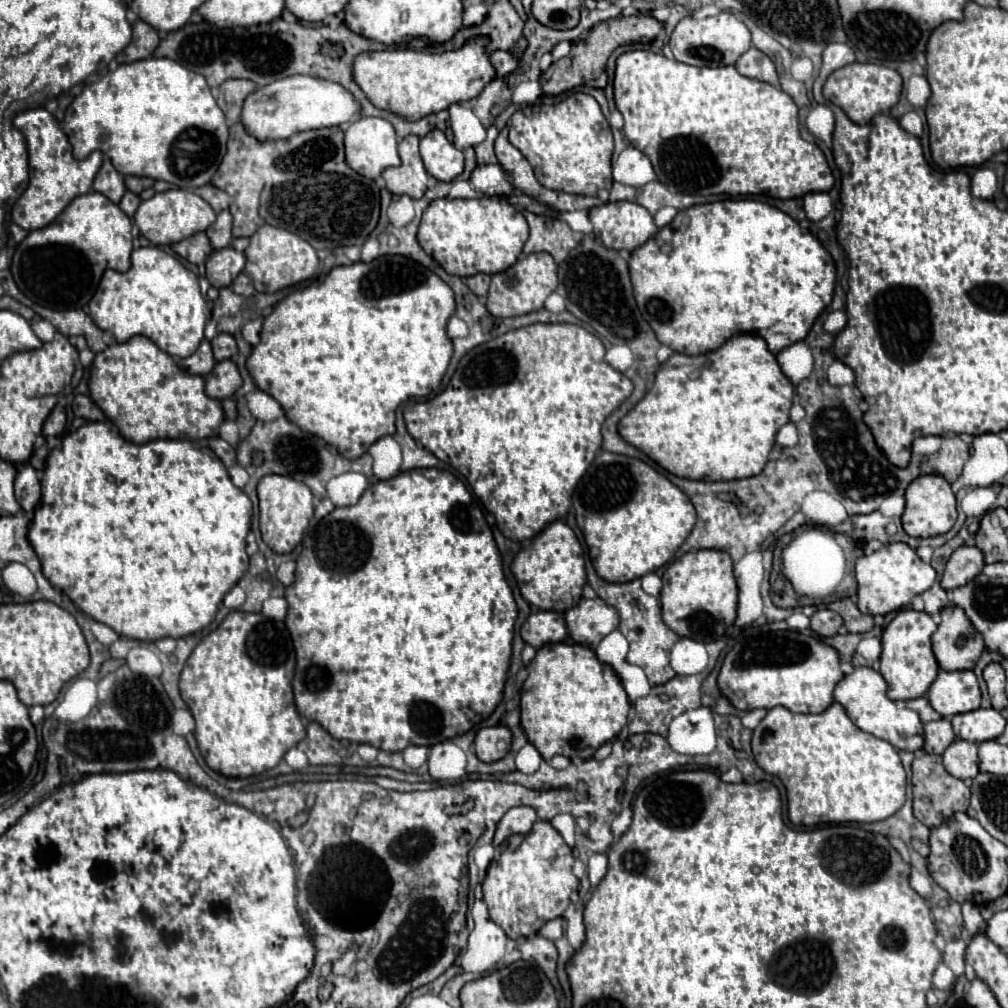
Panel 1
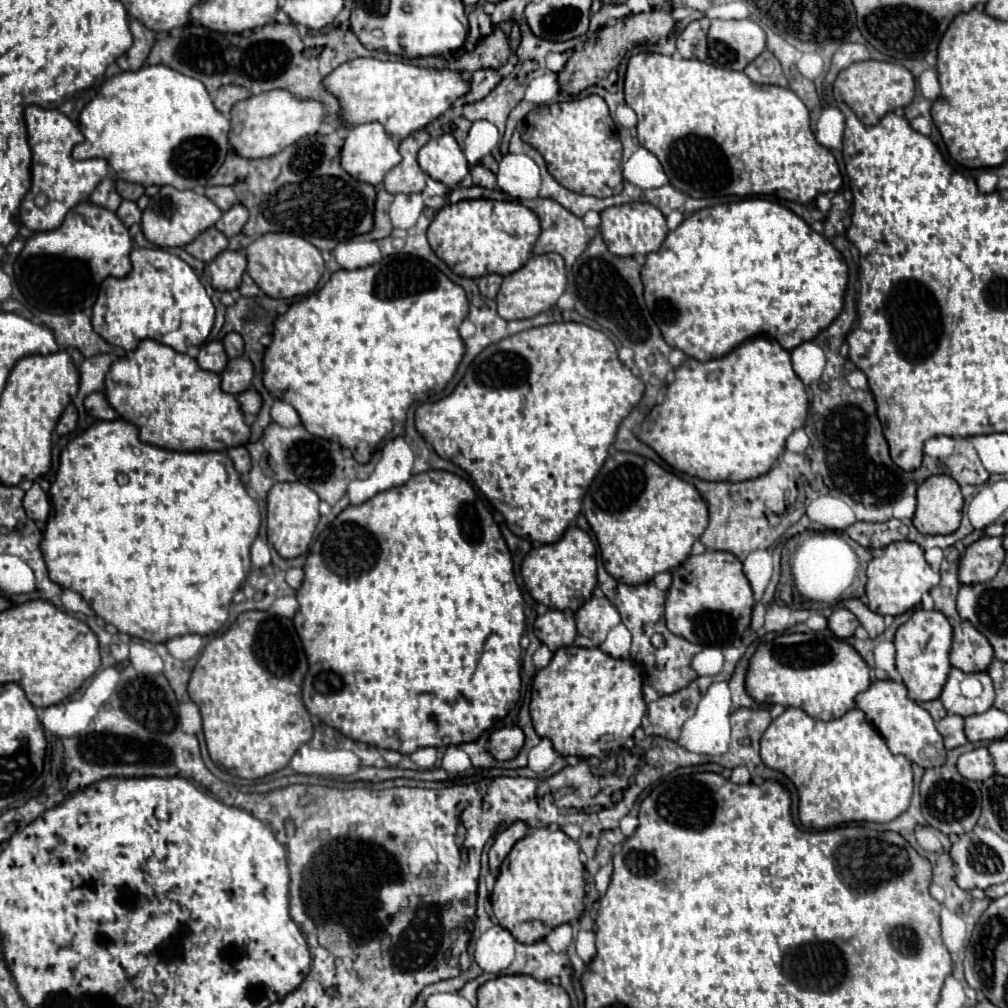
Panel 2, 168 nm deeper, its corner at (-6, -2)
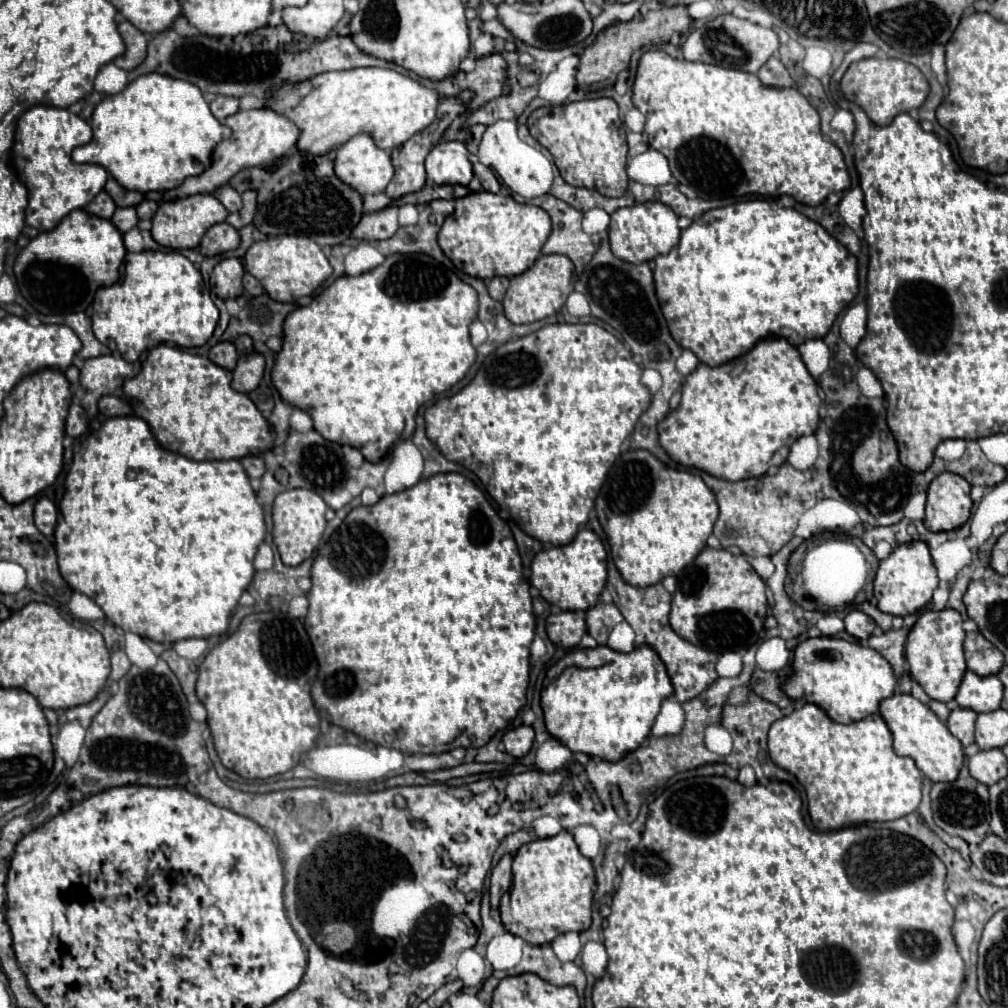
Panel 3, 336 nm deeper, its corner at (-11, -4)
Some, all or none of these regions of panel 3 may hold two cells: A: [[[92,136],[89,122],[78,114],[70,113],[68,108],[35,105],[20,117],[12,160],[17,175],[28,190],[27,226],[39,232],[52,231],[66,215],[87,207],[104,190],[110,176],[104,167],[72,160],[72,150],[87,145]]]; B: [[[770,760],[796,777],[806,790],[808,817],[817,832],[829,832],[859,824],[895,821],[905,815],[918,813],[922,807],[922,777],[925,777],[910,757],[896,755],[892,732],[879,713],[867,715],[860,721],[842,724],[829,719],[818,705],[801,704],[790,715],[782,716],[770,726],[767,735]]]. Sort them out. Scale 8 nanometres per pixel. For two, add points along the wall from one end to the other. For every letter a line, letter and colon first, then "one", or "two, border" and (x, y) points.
A: one
B: one

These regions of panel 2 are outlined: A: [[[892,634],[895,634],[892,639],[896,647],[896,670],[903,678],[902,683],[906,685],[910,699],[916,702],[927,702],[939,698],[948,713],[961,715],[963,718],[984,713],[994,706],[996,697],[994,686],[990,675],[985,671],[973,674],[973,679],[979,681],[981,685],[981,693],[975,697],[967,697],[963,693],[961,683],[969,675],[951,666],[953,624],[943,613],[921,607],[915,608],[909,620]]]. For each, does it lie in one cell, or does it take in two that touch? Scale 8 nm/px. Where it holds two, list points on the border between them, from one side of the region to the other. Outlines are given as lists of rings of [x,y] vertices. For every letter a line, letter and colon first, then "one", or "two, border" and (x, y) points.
A: two, border (951, 667), (940, 695), (937, 697)

